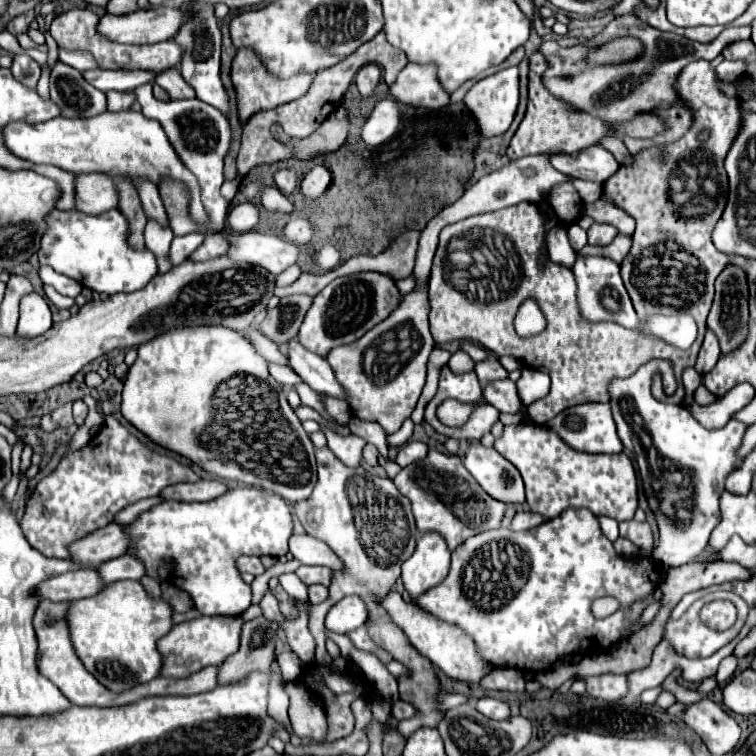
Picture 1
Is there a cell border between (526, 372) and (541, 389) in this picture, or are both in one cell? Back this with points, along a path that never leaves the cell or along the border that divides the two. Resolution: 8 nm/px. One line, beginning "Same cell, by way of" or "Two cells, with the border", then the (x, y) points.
Same cell, by way of (534, 385)

